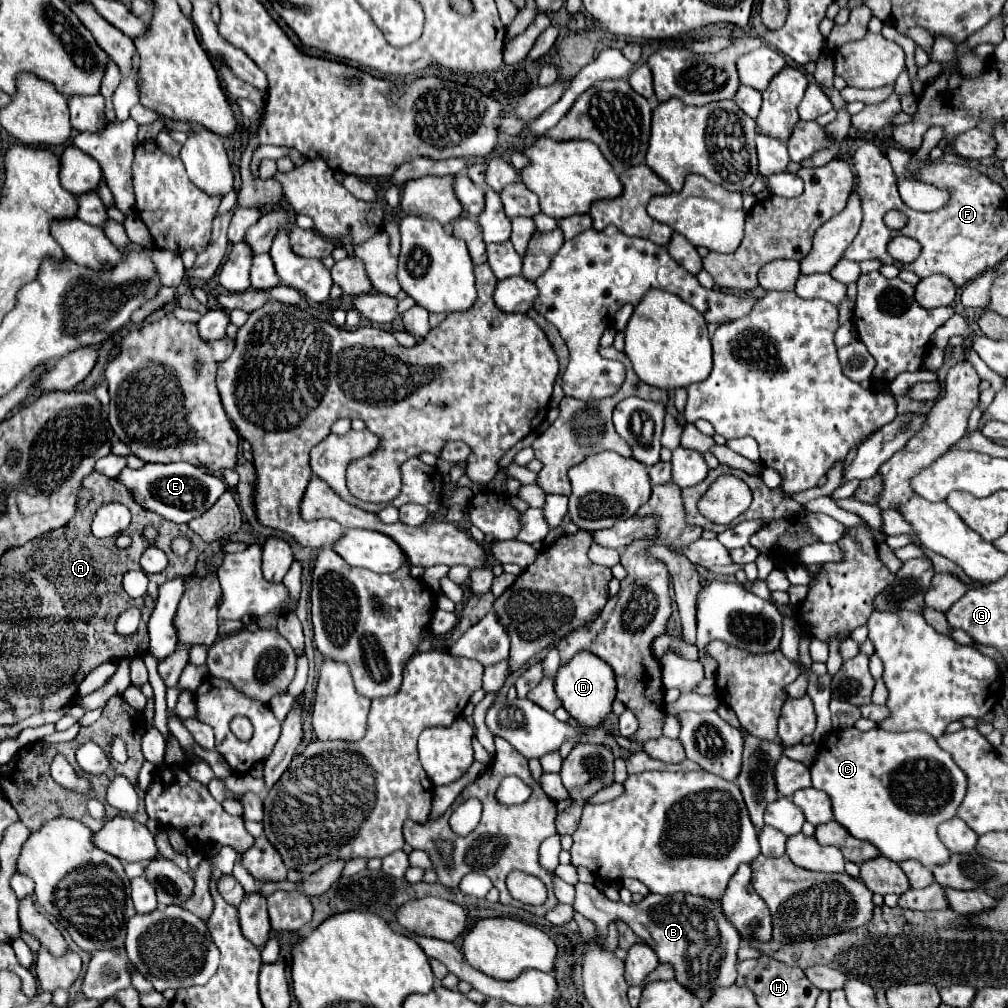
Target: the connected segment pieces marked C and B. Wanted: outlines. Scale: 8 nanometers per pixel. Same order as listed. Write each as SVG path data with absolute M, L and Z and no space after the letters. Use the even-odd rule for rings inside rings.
M856 727L840 729L828 733L818 745L818 757L812 765L812 787L822 789L832 799L834 819L848 829L856 839L866 839L878 851L900 863L906 859L916 859L924 867L932 869L940 863L948 863L950 851L938 839L938 825L956 817L956 811L966 795L966 775L956 767L952 755L948 755L936 739L922 731L884 731L880 727L870 731L858 731Z
M578 883L574 909L596 925L598 937L602 937L602 929L612 921L624 921L640 939L648 941L660 963L672 965L676 981L702 1001L708 1001L716 987L730 987L736 981L736 951L740 947L740 935L722 915L720 903L684 893L668 897L648 893L640 903L626 905L622 901L610 901L594 885Z

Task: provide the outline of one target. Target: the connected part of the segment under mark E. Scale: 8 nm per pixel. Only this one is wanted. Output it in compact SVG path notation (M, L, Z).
M146 463L142 469L124 469L118 477L134 495L134 499L162 515L168 521L174 523L188 523L194 517L200 517L210 509L210 503L216 503L218 497L226 491L226 485L222 479L208 475L200 467L194 467L190 463L168 463L168 465L156 465L156 463Z

